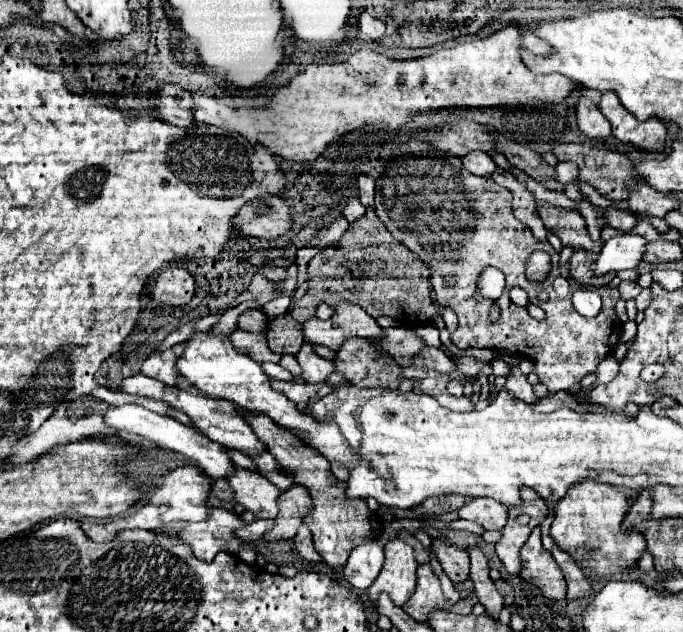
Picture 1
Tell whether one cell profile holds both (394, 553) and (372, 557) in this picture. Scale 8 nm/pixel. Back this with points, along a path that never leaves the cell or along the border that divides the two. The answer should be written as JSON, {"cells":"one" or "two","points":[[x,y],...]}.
{"cells":"two","points":[[368,590],[369,586],[373,584],[373,582],[377,579],[377,576],[381,573],[385,559],[384,542]]}

